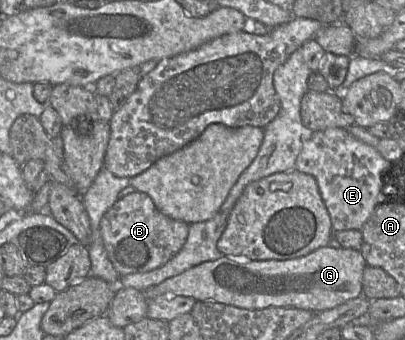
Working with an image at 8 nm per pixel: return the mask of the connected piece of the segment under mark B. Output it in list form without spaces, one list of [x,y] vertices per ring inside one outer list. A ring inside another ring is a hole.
[[[138,190],[119,198],[102,216],[100,231],[107,255],[119,276],[143,273],[166,264],[184,245],[189,231],[189,224],[175,220],[163,214],[151,197]]]

